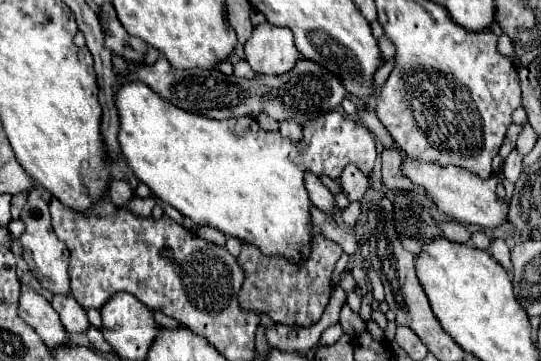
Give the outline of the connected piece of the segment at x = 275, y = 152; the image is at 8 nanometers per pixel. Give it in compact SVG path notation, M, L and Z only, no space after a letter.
M140 81L126 83L116 91L116 107L120 113L120 147L128 159L128 165L140 181L144 181L152 195L160 201L176 207L184 217L190 217L196 225L206 225L256 245L264 255L284 255L300 263L306 261L312 247L312 201L304 187L304 173L312 171L316 177L328 175L338 179L348 163L370 173L376 161L376 139L356 119L348 119L340 111L328 111L310 119L302 127L302 141L292 143L276 131L260 129L252 117L238 119L204 119L164 103L148 85Z

